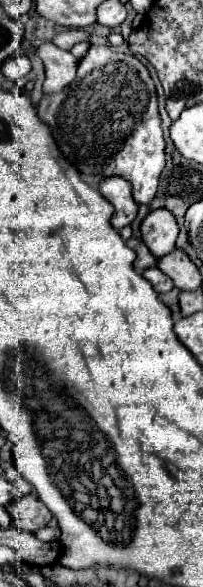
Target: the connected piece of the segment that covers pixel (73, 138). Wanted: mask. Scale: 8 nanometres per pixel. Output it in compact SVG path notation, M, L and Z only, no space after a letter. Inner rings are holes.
M91 45L79 61L75 81L59 93L43 95L37 113L49 125L63 157L81 175L123 177L133 185L137 203L149 203L155 197L159 175L165 167L165 139L155 83L147 67L131 53Z

